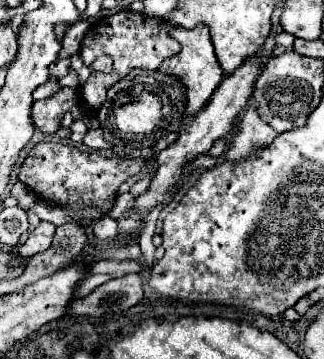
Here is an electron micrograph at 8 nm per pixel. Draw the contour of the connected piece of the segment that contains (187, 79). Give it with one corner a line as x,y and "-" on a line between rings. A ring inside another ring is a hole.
196,26
192,30
184,30
184,28
172,28
172,36
174,40
180,42
182,52
178,56
172,56
170,60
164,60
160,66
160,72
178,78
184,88
186,88
186,110
184,116
194,116
198,110
202,110
202,106
212,98
214,90
220,86
224,72
214,56
214,46
210,42
210,36
206,32
206,26

